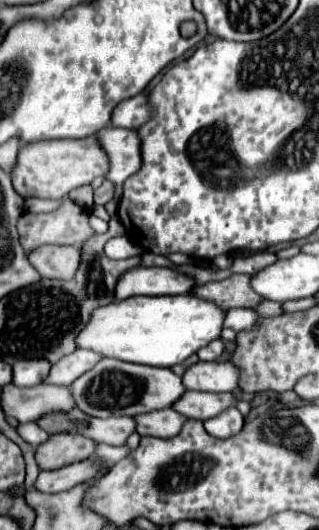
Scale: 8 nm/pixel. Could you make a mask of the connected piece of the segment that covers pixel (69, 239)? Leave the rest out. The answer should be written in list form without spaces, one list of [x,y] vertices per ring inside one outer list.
[[[65,199],[63,205],[53,213],[23,211],[17,221],[17,231],[19,231],[19,243],[25,249],[25,253],[31,253],[43,245],[81,245],[95,235],[93,227],[89,225],[89,211],[73,203],[71,199]]]

